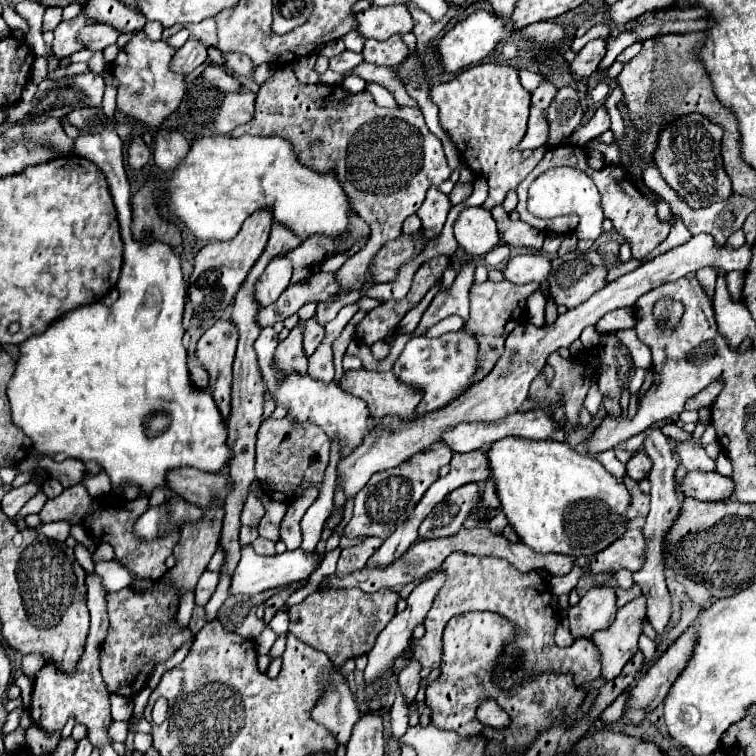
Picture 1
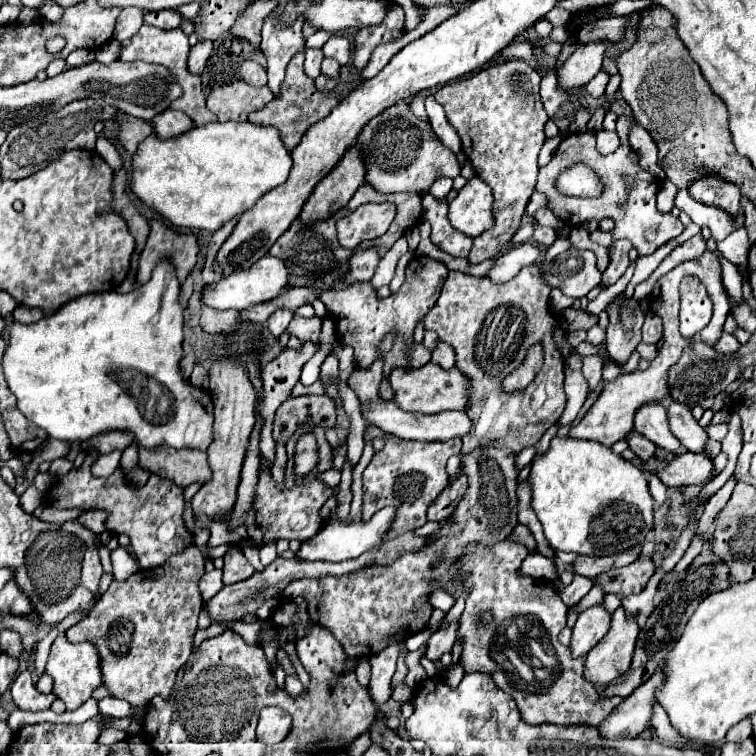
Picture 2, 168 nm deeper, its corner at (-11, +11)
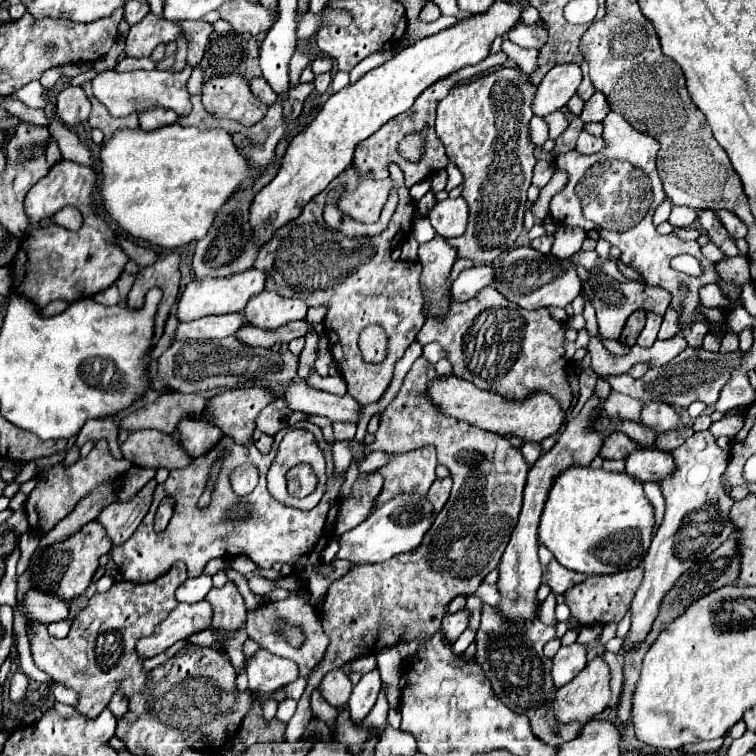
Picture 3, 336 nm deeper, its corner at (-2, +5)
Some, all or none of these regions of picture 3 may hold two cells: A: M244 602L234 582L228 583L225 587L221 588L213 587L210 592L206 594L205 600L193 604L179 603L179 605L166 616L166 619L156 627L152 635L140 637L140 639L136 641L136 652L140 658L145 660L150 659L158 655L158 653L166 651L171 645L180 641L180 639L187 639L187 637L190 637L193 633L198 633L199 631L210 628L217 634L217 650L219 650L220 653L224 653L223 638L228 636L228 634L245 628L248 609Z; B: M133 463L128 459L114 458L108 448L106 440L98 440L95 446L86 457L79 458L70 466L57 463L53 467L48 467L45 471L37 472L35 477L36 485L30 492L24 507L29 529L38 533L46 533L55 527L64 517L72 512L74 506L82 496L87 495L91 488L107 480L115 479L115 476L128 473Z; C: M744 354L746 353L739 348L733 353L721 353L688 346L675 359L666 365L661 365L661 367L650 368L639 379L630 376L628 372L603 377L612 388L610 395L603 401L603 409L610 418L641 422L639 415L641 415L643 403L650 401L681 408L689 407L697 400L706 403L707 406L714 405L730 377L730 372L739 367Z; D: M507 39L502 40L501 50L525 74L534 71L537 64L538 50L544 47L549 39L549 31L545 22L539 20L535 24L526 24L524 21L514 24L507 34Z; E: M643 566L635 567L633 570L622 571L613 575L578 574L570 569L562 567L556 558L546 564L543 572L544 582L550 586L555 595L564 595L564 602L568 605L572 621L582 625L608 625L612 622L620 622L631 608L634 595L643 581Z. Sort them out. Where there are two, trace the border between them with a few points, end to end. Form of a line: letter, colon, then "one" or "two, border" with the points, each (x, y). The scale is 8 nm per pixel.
A: two, border (204, 601), (210, 606), (210, 627)
B: one
C: two, border (612, 390), (618, 390), (643, 402)
D: two, border (507, 37), (511, 42), (523, 48), (537, 50)
E: two, border (586, 576), (581, 581), (576, 582), (565, 594)

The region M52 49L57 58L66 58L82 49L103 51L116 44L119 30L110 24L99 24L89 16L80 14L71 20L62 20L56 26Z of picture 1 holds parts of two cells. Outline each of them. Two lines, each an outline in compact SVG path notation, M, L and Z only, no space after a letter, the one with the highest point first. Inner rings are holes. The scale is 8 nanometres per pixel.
M83 13L71 20L60 21L53 31L54 38L51 46L57 58L66 58L79 50L85 49L84 44L79 39L80 30L85 26L96 24L97 21L83 15Z
M99 24L81 28L79 39L85 49L90 51L103 51L106 47L116 44L120 36L119 30L110 24Z

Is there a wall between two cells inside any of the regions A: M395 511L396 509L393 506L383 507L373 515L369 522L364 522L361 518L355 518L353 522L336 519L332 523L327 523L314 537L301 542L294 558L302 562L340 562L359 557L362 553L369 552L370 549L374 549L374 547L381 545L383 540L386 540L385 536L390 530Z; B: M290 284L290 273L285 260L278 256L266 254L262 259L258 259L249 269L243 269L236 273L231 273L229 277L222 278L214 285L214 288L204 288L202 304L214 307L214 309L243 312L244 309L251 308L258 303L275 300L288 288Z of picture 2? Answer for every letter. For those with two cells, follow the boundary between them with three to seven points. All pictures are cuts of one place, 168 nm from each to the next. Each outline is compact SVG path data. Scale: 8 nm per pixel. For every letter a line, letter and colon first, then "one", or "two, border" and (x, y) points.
A: one
B: one

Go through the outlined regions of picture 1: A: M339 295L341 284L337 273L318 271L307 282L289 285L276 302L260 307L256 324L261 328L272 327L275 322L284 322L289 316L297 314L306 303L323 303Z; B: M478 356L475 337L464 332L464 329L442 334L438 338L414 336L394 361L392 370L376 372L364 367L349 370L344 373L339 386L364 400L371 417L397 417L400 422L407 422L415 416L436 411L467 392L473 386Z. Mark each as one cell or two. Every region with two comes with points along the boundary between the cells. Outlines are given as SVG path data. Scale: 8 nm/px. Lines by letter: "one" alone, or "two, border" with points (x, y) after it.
A: one
B: two, border (392, 370), (398, 378), (415, 386), (422, 394), (419, 403), (415, 407), (416, 415)

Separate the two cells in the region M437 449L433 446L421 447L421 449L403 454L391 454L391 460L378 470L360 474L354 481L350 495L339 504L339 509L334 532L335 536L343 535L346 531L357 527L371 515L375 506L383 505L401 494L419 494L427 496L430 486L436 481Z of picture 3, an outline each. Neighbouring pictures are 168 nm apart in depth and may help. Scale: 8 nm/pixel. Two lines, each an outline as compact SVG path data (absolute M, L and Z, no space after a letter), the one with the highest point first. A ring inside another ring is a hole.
M433 446L403 454L391 454L391 460L377 471L384 478L377 506L383 505L401 494L427 496L430 486L436 481L437 449Z
M374 470L359 476L352 485L352 493L339 503L340 511L334 527L337 537L368 519L377 506L378 495L381 495L384 486L381 472Z

